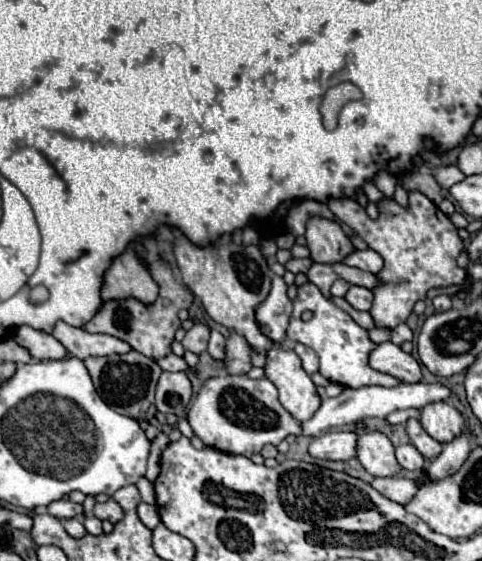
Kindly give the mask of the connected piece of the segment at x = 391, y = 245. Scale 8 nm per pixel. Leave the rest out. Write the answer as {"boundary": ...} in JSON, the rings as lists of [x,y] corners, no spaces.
{"boundary":[[[409,193],[409,209],[403,209],[393,199],[385,199],[379,205],[377,221],[371,221],[365,209],[353,199],[329,199],[327,205],[339,221],[349,225],[369,245],[369,249],[377,251],[385,261],[385,267],[379,273],[381,285],[373,289],[375,299],[371,315],[377,327],[393,329],[399,323],[405,323],[413,313],[415,303],[425,299],[429,289],[449,287],[465,281],[465,269],[457,267],[457,257],[463,251],[463,241],[457,235],[457,227],[423,193]]]}

